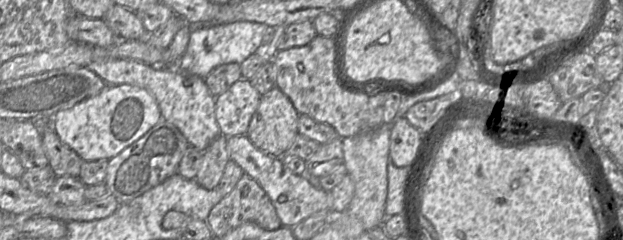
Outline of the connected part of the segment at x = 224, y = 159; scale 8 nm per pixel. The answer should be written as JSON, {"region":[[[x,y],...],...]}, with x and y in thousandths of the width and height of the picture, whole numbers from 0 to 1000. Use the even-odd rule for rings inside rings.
{"region":[[[353,558],[326,629],[324,675],[313,750],[334,792],[348,779],[356,742],[361,692],[369,663],[364,629],[364,575]]]}

